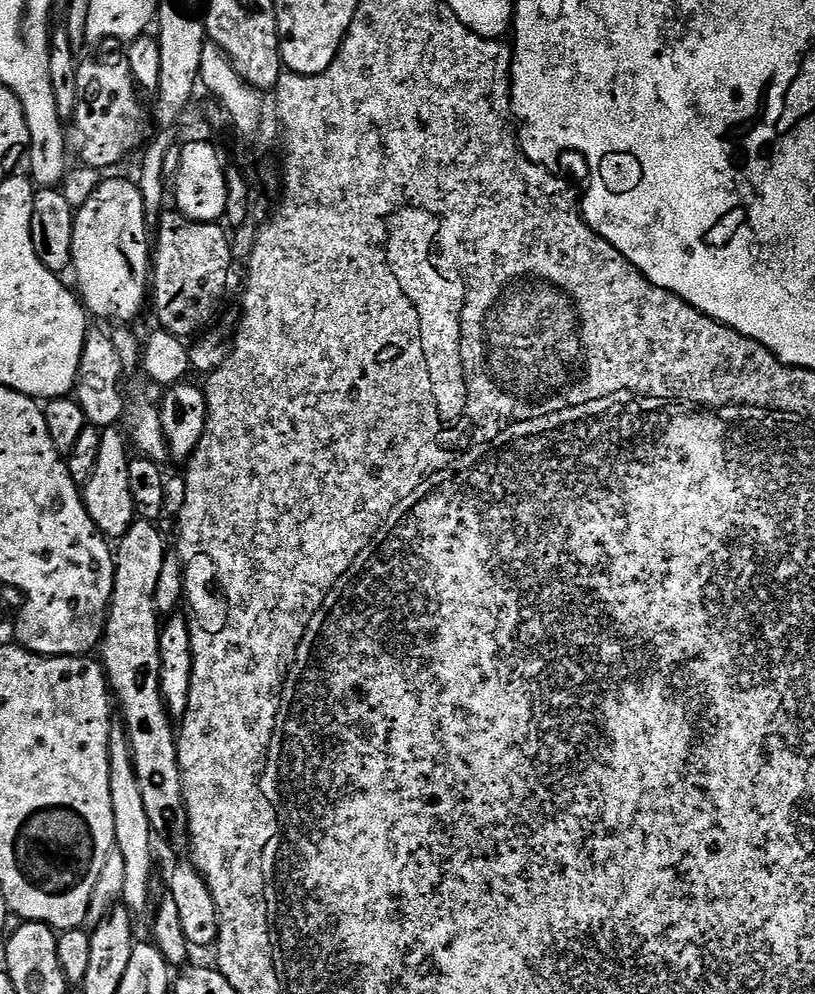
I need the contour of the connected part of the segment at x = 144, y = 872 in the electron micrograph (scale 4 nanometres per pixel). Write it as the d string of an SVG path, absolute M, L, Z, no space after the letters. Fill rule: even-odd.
M113 727L108 742L108 758L110 760L110 802L114 802L114 838L118 854L122 854L124 879L120 900L129 913L144 911L148 906L148 894L151 892L152 874L152 823L146 814L146 806L142 803L142 792L138 786L138 774L134 770L132 744L128 740L127 731L123 727Z

